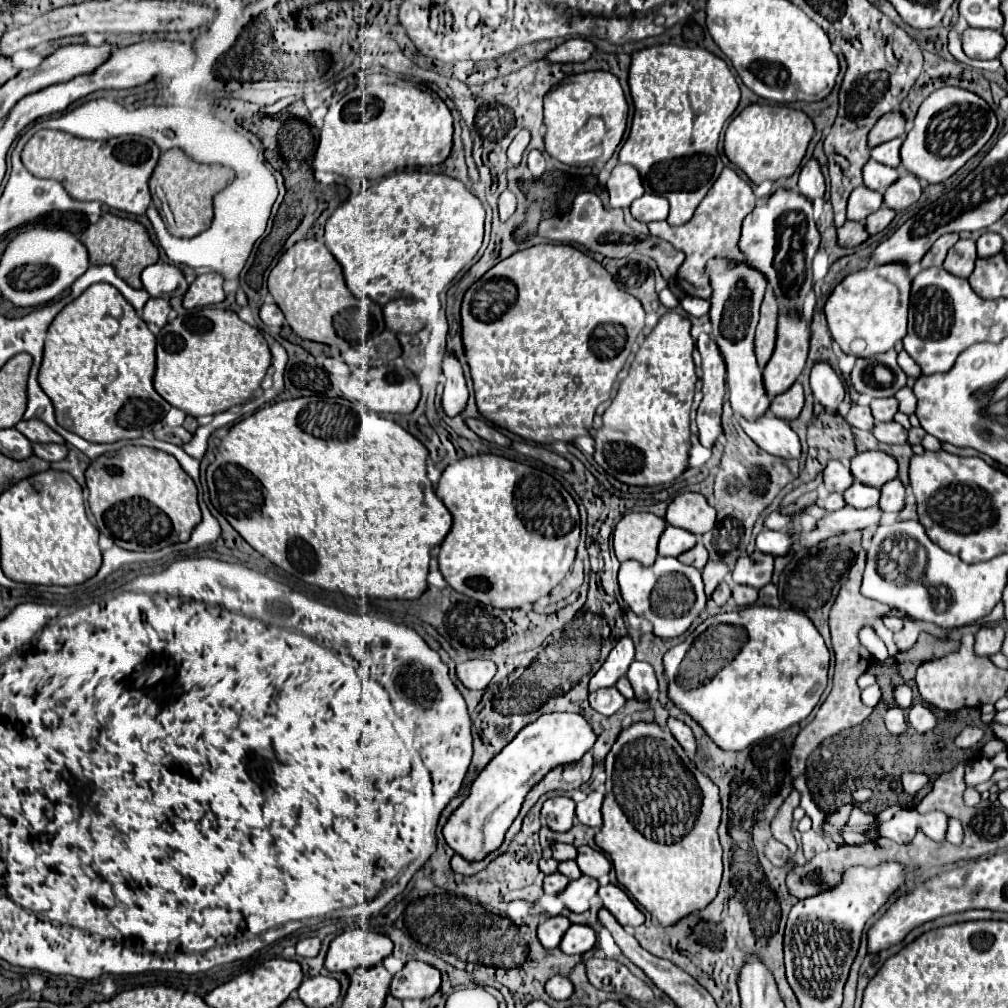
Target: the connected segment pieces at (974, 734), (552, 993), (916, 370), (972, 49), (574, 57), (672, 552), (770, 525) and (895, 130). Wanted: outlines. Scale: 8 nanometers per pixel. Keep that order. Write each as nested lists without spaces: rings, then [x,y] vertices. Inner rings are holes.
[[[965,727],[959,733],[959,737],[955,739],[955,743],[961,749],[969,749],[969,747],[973,747],[973,745],[977,745],[981,741],[981,735],[983,735],[983,731],[979,727]]]
[[[557,975],[557,977],[551,977],[551,979],[547,981],[545,991],[547,991],[547,995],[549,995],[551,999],[555,999],[555,1001],[565,1001],[565,999],[571,997],[573,985],[571,985],[571,981],[569,981],[567,977],[559,977],[559,975]]]
[[[901,351],[901,353],[899,353],[897,363],[899,363],[899,367],[905,371],[907,377],[913,377],[913,379],[919,379],[919,377],[921,377],[921,367],[907,355],[907,351]]]
[[[965,29],[963,33],[963,51],[973,59],[997,59],[1005,47],[1001,31],[993,29]]]
[[[575,37],[575,39],[567,39],[565,43],[557,45],[555,49],[551,49],[545,55],[547,63],[579,63],[579,61],[587,61],[589,55],[593,53],[593,43],[589,43],[587,39]]]
[[[667,525],[661,539],[659,539],[659,555],[663,557],[677,557],[681,553],[685,553],[687,549],[695,547],[697,537],[685,529]]]
[[[773,511],[767,515],[765,519],[765,527],[767,529],[775,529],[775,531],[787,531],[791,525],[791,517],[789,513],[781,513],[781,511]]]
[[[891,111],[873,125],[873,129],[867,135],[867,145],[871,149],[871,147],[877,147],[879,143],[901,137],[903,133],[905,133],[905,117],[901,115],[901,111]]]

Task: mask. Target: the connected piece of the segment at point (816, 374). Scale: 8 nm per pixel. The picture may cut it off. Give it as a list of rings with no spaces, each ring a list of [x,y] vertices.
[[[817,363],[811,371],[811,389],[813,389],[813,397],[827,409],[837,413],[839,403],[845,397],[845,389],[841,379],[837,377],[837,373],[825,365],[825,363]]]

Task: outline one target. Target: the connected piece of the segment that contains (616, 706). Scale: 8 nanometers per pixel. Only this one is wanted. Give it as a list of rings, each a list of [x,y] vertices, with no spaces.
[[[609,687],[609,689],[599,689],[595,693],[589,693],[589,703],[595,711],[599,711],[601,715],[615,715],[627,699],[623,699],[623,695],[617,691],[617,687]]]

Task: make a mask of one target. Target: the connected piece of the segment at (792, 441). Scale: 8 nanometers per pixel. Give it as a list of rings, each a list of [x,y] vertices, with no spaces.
[[[765,413],[757,421],[741,419],[741,427],[769,455],[781,459],[795,459],[801,455],[801,443],[795,431],[787,421],[775,419],[775,415],[771,413]]]

